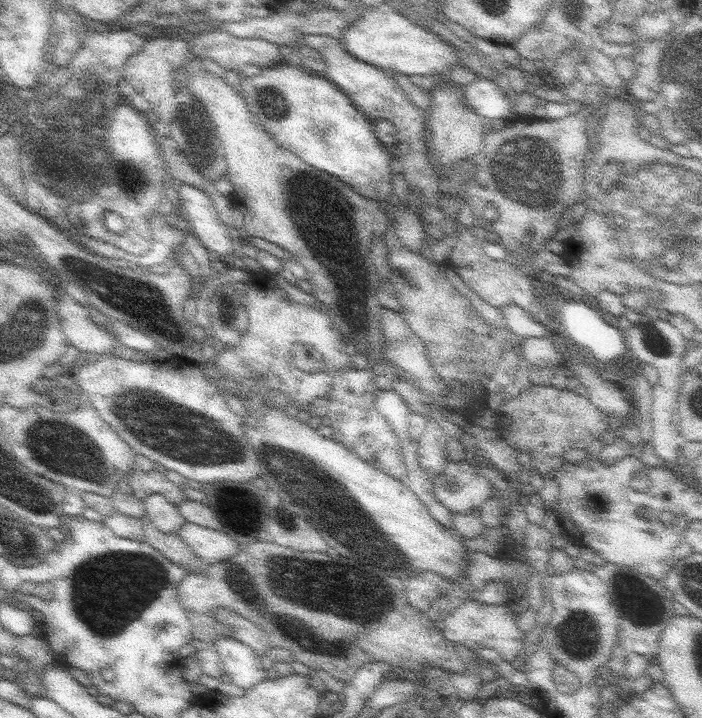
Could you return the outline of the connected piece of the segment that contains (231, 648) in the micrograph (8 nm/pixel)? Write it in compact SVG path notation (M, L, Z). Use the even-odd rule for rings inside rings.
M227 634L211 644L215 654L225 666L225 680L243 690L251 690L259 682L267 680L269 674L261 666L261 658L245 644L231 640Z

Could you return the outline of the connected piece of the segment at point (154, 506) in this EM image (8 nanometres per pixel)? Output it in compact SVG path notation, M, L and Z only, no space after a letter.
M151 494L143 502L145 502L145 512L147 512L149 522L159 532L163 532L163 534L177 534L185 526L183 516L179 514L177 508L173 508L169 504L167 498L163 498L159 494Z

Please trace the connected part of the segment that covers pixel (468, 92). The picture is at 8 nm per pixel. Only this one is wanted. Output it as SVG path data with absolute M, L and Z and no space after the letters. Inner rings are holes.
M473 80L465 86L465 104L469 104L479 116L491 120L519 120L517 110L513 112L513 104L509 104L503 88L499 88L493 80Z

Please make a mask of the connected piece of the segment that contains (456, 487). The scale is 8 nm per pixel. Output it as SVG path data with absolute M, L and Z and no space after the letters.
M461 456L449 460L445 470L433 476L433 496L455 514L469 514L491 498L491 482Z

